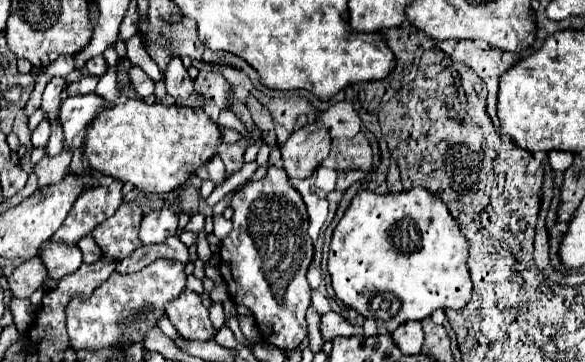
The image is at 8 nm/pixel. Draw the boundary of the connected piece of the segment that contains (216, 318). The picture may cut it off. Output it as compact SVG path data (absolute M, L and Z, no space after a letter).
M213 301L208 310L210 314L210 320L212 321L212 324L214 326L215 333L217 333L225 322L223 305L219 302Z

